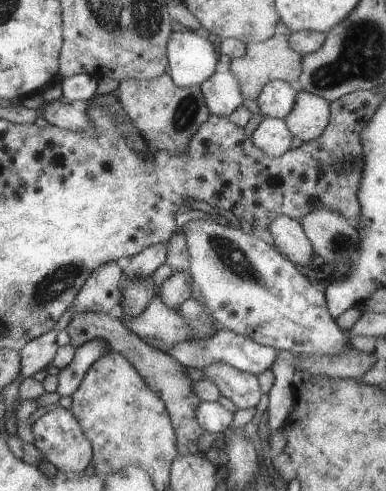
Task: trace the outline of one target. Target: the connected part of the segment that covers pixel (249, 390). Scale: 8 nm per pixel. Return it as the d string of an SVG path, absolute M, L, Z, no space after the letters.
M212 363L210 367L204 367L202 373L238 409L255 407L262 399L263 392L260 390L258 376L253 376L248 371L240 371L225 363Z

